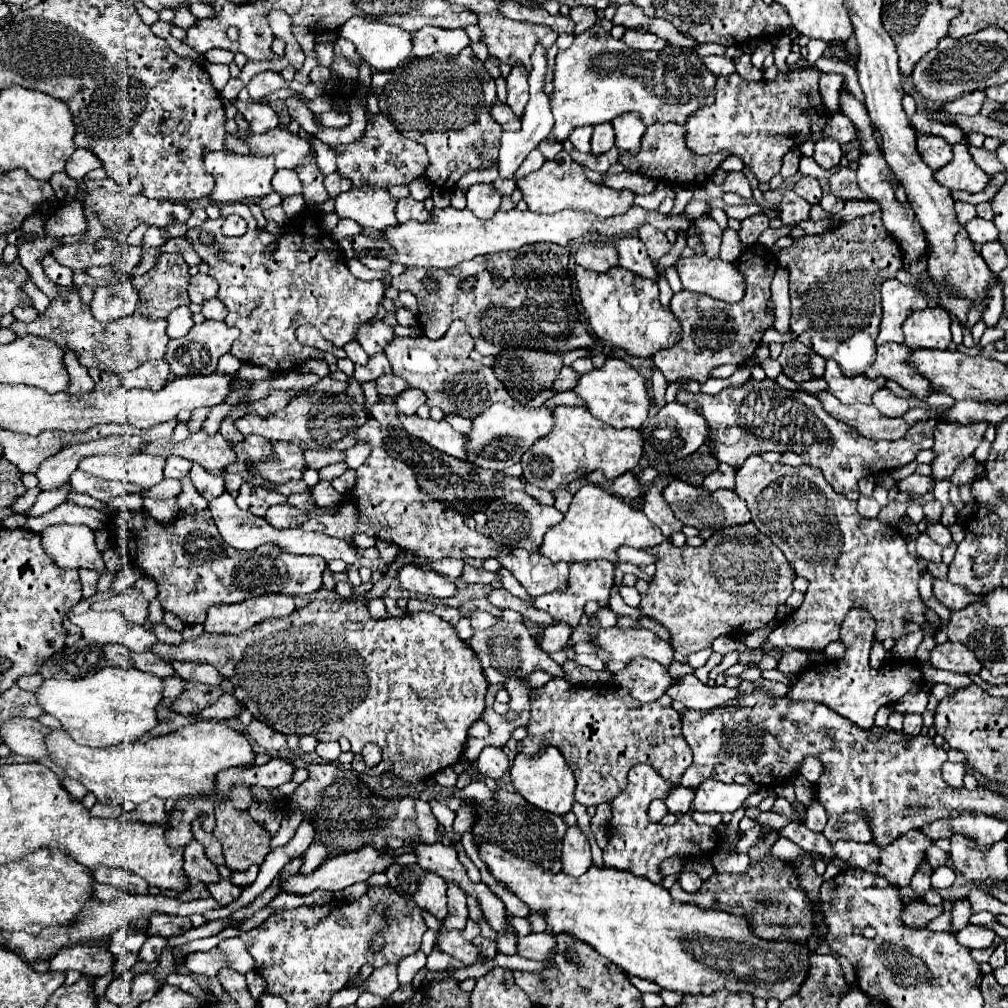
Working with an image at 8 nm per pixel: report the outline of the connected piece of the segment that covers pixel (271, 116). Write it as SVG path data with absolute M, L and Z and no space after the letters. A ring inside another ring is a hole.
M234 101L234 105L238 107L238 111L244 115L244 119L250 123L250 127L254 129L254 133L266 133L274 127L278 127L278 115L274 113L274 109L270 105L264 103L244 103L244 101Z

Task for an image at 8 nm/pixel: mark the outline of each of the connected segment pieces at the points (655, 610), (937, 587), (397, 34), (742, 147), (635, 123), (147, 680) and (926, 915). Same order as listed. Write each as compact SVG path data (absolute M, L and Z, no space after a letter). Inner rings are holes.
M754 523L726 527L714 533L700 547L674 547L672 543L662 543L648 551L656 555L658 561L648 593L642 595L640 613L642 617L660 623L670 633L674 649L682 655L692 655L710 647L718 635L740 635L768 625L776 617L776 607L792 593L792 581L796 577L782 551L774 547L774 543L754 527Z
M934 579L934 597L952 613L952 611L958 611L962 607L966 607L968 603L974 603L978 601L980 597L978 595L970 595L964 591L964 587L956 587L948 581L940 581L940 579Z
M354 17L340 27L340 37L356 45L358 55L376 71L392 71L402 61L410 59L410 33L400 27Z
M816 67L786 75L778 73L772 81L746 81L738 73L718 77L716 103L698 109L686 123L688 147L698 155L726 149L738 155L760 183L768 183L780 171L786 151L794 145L800 147L808 139L816 143L822 137L822 127L826 127L830 113L822 101L818 79L820 71Z
M626 113L626 115L620 115L618 119L614 119L612 127L614 127L614 135L616 135L616 147L620 151L636 155L640 151L642 133L646 131L646 125L642 123L642 119L634 113Z
M106 667L92 677L74 681L48 679L38 691L38 703L54 715L64 731L80 745L106 747L140 739L158 725L158 705L162 701L164 681L138 669Z
M912 901L904 907L902 923L906 923L906 927L926 927L940 913L942 913L940 905L928 905L924 901Z

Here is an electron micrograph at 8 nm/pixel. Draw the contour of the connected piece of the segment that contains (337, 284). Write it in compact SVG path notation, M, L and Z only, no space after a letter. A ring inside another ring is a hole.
M232 203L222 209L222 215L212 221L206 219L200 227L188 231L188 239L198 253L198 257L208 263L210 275L218 281L218 299L228 307L228 325L240 329L240 337L234 341L230 353L242 363L264 365L276 373L286 373L296 369L306 359L322 355L328 363L336 363L332 353L306 347L296 339L296 329L304 323L314 325L334 347L344 347L356 339L356 331L362 323L376 317L380 303L384 299L382 281L362 281L348 271L346 257L340 245L320 229L318 211L304 209L298 217L288 219L280 233L280 249L274 255L264 255L270 243L278 243L278 237L268 231L256 229L256 219L250 207L244 203ZM236 213L248 221L248 233L242 237L226 237L222 233L222 221L226 215ZM202 231L212 231L216 243L210 247L200 245L198 235ZM238 261L256 261L254 265L244 265Z

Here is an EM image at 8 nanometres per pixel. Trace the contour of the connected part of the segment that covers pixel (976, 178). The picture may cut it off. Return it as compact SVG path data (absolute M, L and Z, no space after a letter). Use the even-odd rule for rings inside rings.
M958 143L952 149L954 149L952 161L940 171L936 171L934 179L940 185L948 187L950 191L968 191L968 193L982 191L988 185L990 177L972 161L966 145Z

